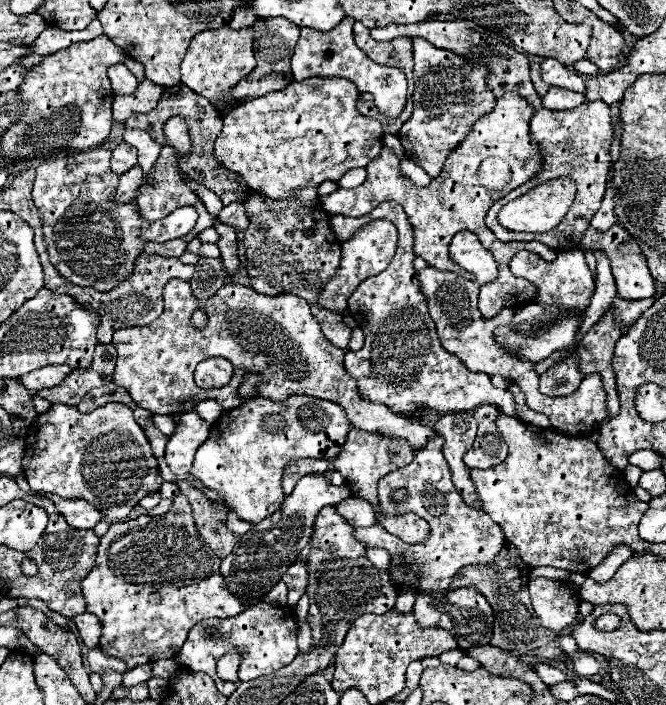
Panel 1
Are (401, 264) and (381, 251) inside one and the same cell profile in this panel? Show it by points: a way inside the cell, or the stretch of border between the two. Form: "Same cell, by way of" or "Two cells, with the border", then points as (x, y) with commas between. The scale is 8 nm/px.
Two cells, with the border (343, 242), (352, 237), (358, 229), (376, 219), (390, 220), (397, 229), (398, 242), (392, 262), (382, 273), (368, 277), (360, 285)

